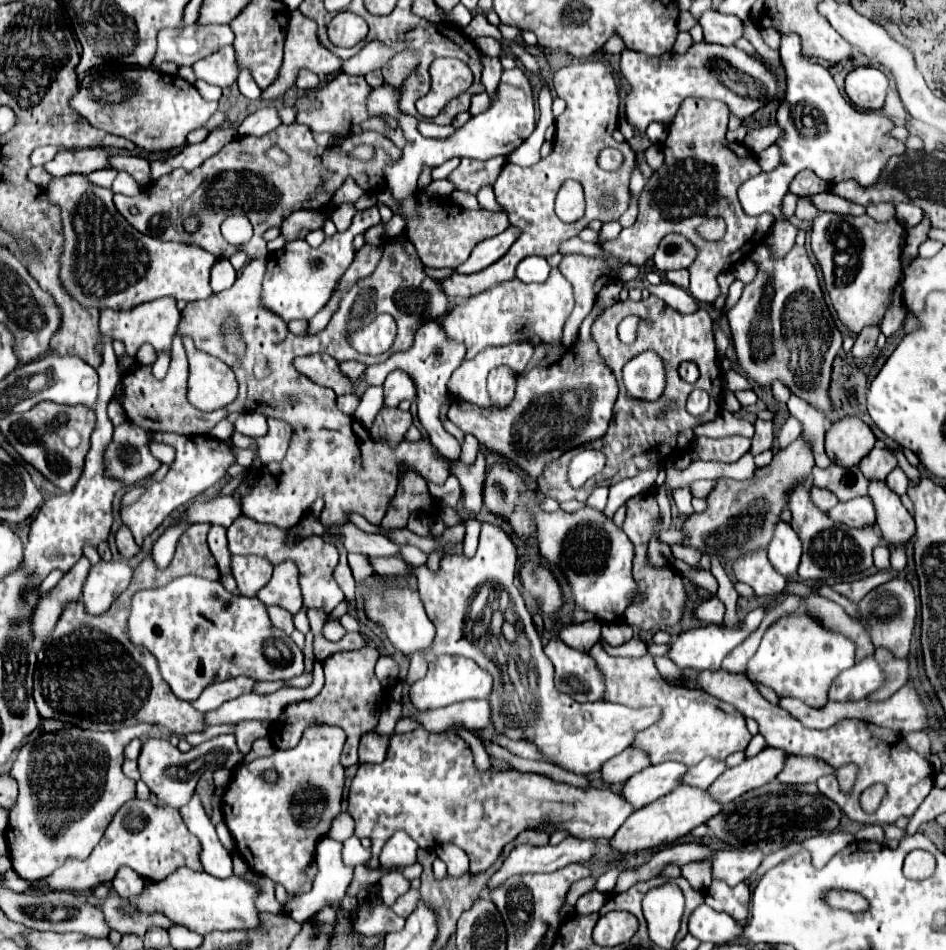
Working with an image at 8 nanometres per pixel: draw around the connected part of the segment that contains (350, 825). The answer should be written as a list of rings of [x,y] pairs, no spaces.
[[[343,811],[335,819],[335,823],[333,823],[331,831],[329,831],[329,837],[337,839],[337,841],[347,841],[351,835],[355,835],[355,821],[347,811]]]

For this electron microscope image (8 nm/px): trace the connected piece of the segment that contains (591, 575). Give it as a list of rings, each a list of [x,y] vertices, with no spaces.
[[[587,505],[575,513],[563,509],[545,513],[533,507],[533,517],[537,523],[539,555],[549,565],[557,565],[563,571],[575,605],[593,613],[599,621],[621,621],[629,601],[637,597],[637,585],[633,585],[631,575],[633,543],[625,537],[623,529],[617,527],[611,517],[605,517],[603,511]]]

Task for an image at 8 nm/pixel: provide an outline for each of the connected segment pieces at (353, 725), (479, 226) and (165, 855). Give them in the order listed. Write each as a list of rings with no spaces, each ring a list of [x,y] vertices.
[[[361,647],[355,651],[337,651],[333,655],[329,655],[323,661],[323,669],[325,669],[325,687],[321,689],[321,693],[317,697],[313,697],[311,701],[305,701],[299,709],[287,711],[273,723],[275,731],[271,733],[271,743],[275,749],[289,749],[295,747],[305,731],[305,727],[313,721],[321,721],[321,723],[329,723],[329,725],[337,725],[347,733],[347,743],[343,747],[343,755],[341,755],[341,763],[343,767],[351,767],[359,763],[357,757],[357,749],[359,749],[359,739],[363,733],[373,731],[379,725],[379,717],[381,717],[381,707],[385,701],[385,689],[383,685],[377,681],[373,667],[379,659],[379,651],[373,647]]]
[[[387,187],[379,189],[375,193],[375,199],[385,203],[395,215],[403,215],[407,217],[407,227],[405,227],[405,235],[409,237],[409,241],[415,245],[421,261],[427,267],[449,267],[449,269],[457,269],[471,253],[471,249],[489,237],[495,237],[499,233],[503,233],[509,227],[509,219],[507,213],[495,213],[495,211],[487,211],[487,209],[465,209],[457,203],[453,203],[451,199],[439,199],[439,195],[429,195],[425,191],[419,191],[413,197],[407,197],[407,201],[397,201]]]
[[[131,799],[115,813],[103,839],[99,841],[97,849],[93,849],[87,861],[69,859],[45,881],[49,883],[51,889],[63,889],[63,891],[95,889],[101,883],[109,883],[121,865],[131,867],[143,879],[163,881],[179,867],[203,871],[199,861],[199,851],[201,851],[201,845],[197,837],[189,833],[187,825],[181,821],[181,815],[175,809],[157,807],[151,801]]]

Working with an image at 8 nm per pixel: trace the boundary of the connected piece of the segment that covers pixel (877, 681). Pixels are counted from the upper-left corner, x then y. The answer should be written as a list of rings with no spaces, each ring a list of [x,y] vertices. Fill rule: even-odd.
[[[873,655],[841,673],[829,689],[829,701],[859,701],[883,687],[885,675]]]

